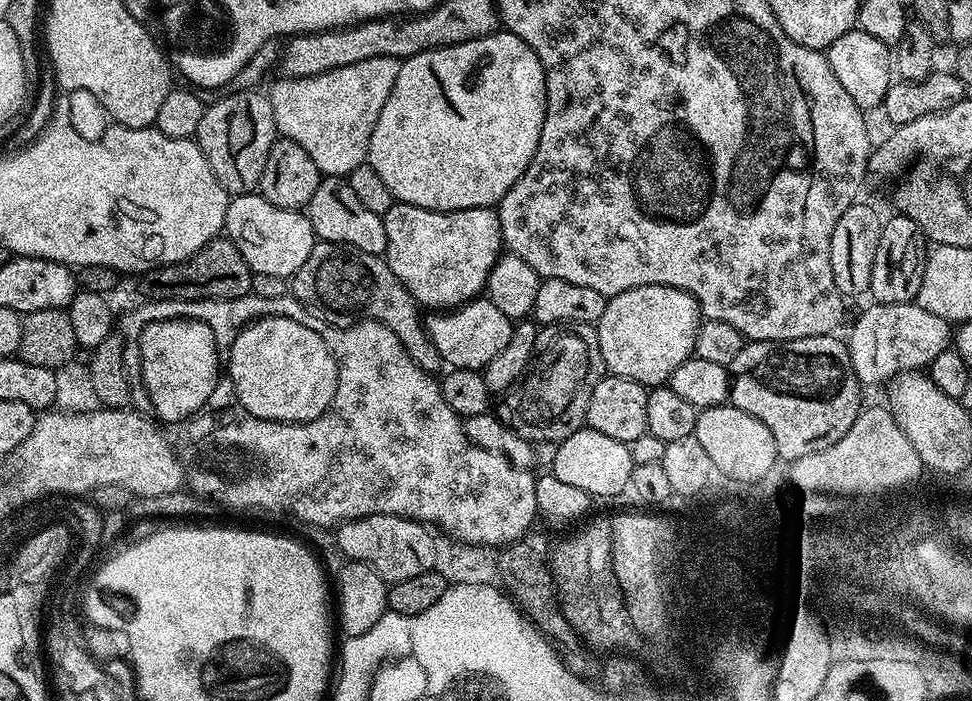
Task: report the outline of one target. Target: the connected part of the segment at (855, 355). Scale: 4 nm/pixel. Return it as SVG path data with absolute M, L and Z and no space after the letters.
M872 302L869 305L869 308L857 318L852 333L846 336L852 369L861 385L887 385L906 372L927 369L932 359L949 347L949 321L930 314L930 310L922 310L919 304Z

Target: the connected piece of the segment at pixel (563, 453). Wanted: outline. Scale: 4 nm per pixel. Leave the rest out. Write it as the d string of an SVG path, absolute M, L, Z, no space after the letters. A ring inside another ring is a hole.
M585 426L557 444L557 453L554 455L550 472L569 486L578 486L578 490L586 490L594 498L619 497L630 478L632 466L629 445L614 438L606 438L606 434Z

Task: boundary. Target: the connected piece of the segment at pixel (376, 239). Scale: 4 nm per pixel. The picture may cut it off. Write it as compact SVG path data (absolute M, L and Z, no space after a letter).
M324 176L318 190L314 190L314 198L310 198L306 205L306 215L321 241L343 244L346 248L356 248L375 256L384 256L388 251L383 219L374 214L374 210L366 210L366 206L362 206L354 190L350 190L350 182L345 177Z

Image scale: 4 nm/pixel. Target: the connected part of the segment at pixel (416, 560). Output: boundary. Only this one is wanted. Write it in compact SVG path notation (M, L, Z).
M374 514L346 520L335 532L341 554L348 556L344 558L370 566L385 582L418 578L434 569L437 556L434 554L433 529L425 523L409 520L407 516Z

